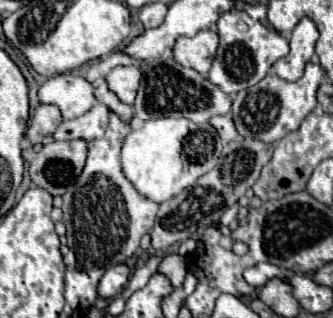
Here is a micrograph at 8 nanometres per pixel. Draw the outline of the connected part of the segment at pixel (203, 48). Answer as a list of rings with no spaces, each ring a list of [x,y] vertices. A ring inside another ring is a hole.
[[[202,30],[192,38],[178,38],[174,44],[174,58],[182,66],[194,68],[200,74],[206,74],[216,56],[218,34],[212,30]]]

